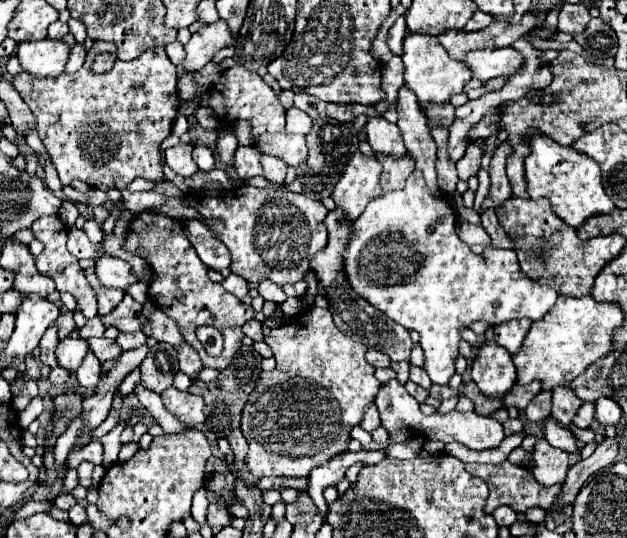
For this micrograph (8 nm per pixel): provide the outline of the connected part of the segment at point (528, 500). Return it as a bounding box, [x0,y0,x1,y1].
[465,461,561,513]

